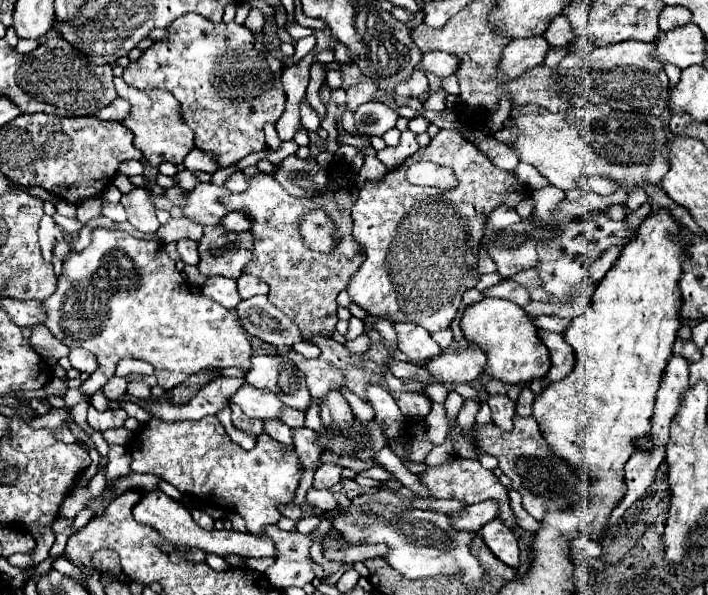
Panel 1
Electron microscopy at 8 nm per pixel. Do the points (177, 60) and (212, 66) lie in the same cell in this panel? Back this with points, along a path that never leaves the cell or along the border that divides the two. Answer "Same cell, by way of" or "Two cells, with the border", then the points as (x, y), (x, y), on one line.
Same cell, by way of (178, 61)

